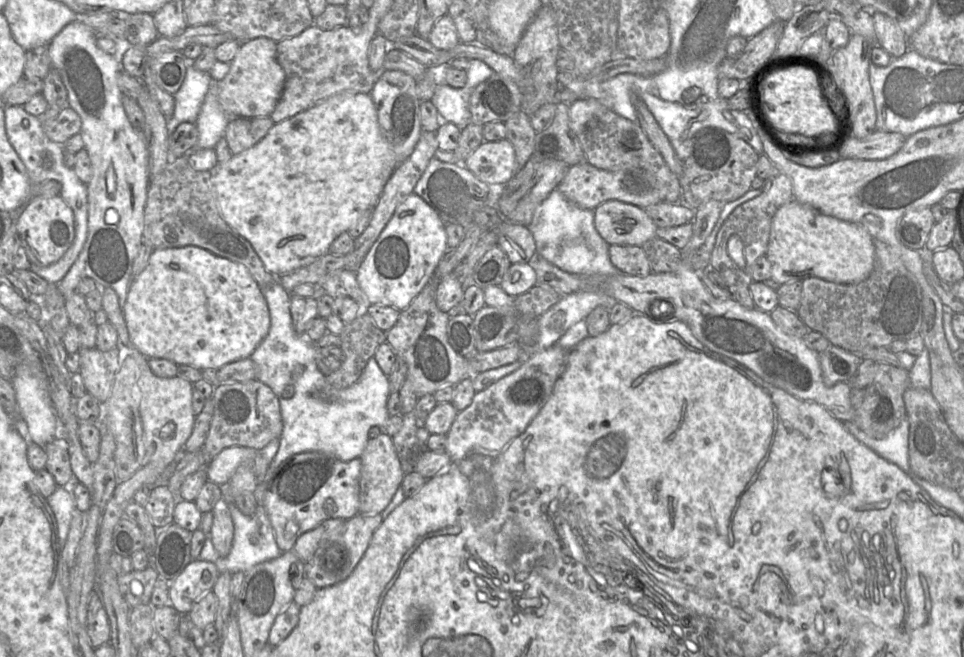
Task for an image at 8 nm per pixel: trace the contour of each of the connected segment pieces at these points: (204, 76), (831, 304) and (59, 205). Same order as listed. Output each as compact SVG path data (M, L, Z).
M186 59L186 75L179 90L173 95L174 112L167 120L167 133L170 136L183 122L196 123L205 95L212 78L209 72L197 70L193 60Z
M873 239L874 267L871 274L856 284L839 284L812 277L802 280L803 289L797 314L812 330L823 334L832 345L860 355L863 349L888 347L895 340L907 341L920 335L923 318L922 290L914 275L907 270L894 250L885 242Z
M59 195L33 196L18 217L14 230L32 265L45 267L57 262L73 243L75 237L74 214Z

